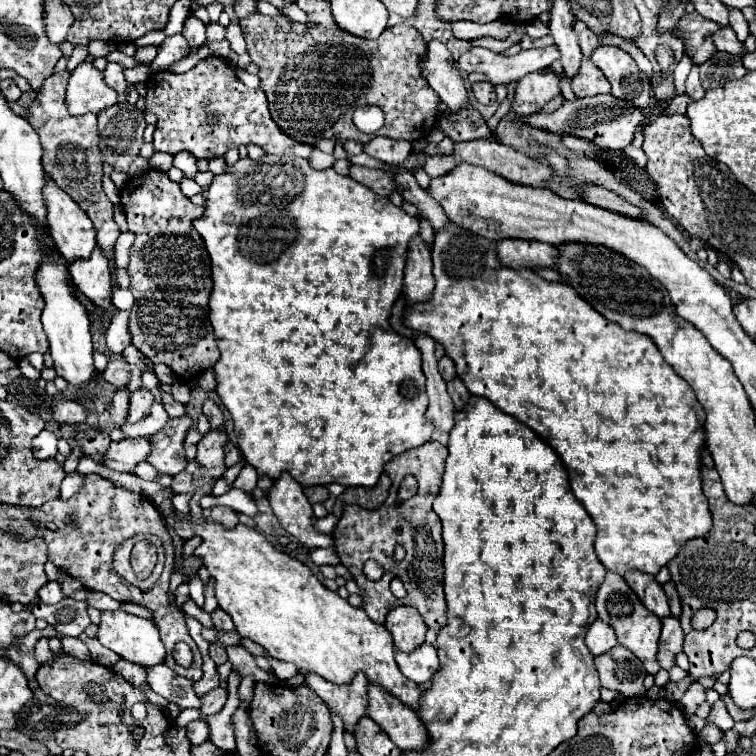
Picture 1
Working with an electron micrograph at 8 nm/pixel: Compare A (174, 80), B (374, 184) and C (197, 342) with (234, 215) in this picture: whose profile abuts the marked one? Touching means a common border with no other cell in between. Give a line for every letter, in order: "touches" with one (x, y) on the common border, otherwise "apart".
A: touches (286, 154)
B: touches (366, 187)
C: touches (212, 283)

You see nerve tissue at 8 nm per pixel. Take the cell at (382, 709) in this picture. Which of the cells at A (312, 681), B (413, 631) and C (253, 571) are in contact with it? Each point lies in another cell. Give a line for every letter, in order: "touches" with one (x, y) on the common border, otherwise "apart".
A: touches (368, 698)
B: apart
C: touches (393, 696)

